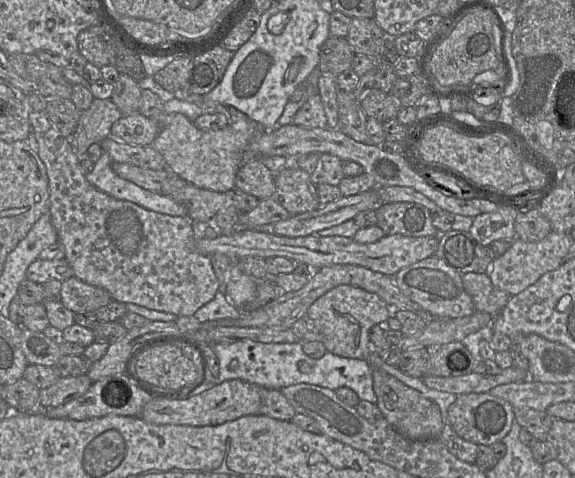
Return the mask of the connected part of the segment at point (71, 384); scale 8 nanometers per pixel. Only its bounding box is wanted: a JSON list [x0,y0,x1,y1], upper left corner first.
[39,375,92,409]

